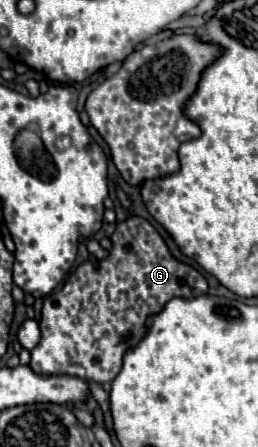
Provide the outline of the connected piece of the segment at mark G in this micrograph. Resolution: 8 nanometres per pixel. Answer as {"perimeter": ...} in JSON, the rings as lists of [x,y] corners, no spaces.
{"perimeter":[[[141,217],[117,225],[113,247],[99,267],[91,261],[71,273],[65,287],[43,303],[41,341],[31,351],[29,367],[37,375],[71,375],[107,383],[121,371],[123,355],[143,339],[145,321],[159,313],[173,297],[191,299],[207,293],[203,275],[177,261],[155,227]]]}

